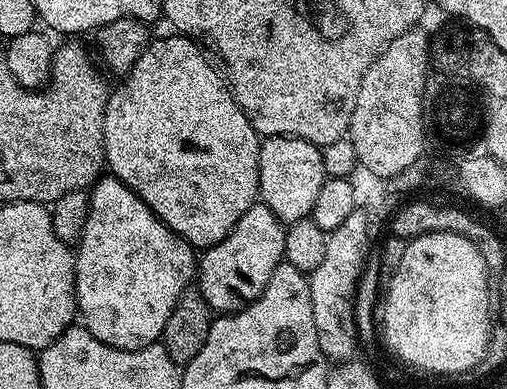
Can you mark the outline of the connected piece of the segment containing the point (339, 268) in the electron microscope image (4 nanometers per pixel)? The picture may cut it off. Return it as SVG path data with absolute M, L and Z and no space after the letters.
M362 210L348 214L347 221L328 233L324 262L320 262L320 266L316 266L316 270L308 276L318 345L330 362L349 361L355 355L354 347L360 344L354 317L354 302L357 298L358 280L366 266L367 249L372 244L368 238L370 219L371 217L362 213Z

